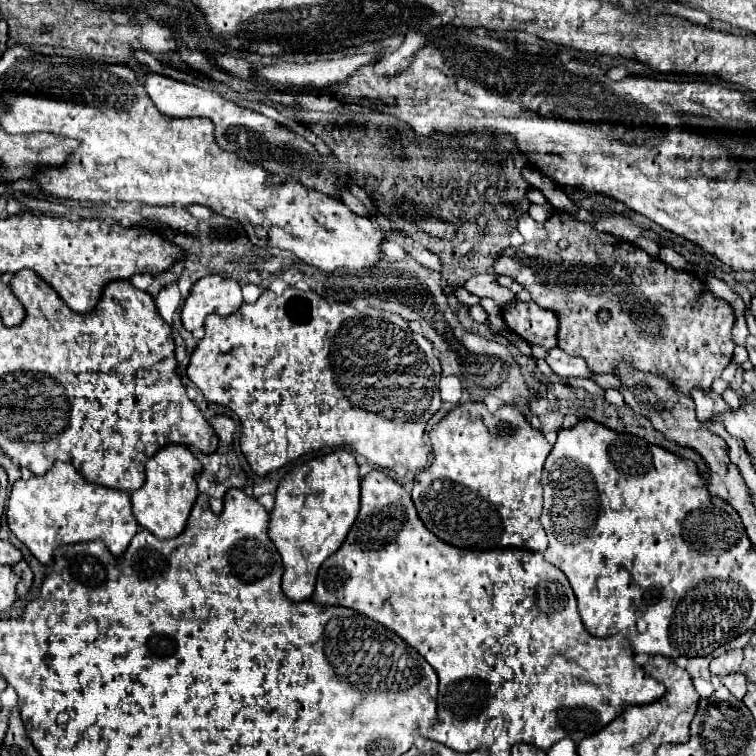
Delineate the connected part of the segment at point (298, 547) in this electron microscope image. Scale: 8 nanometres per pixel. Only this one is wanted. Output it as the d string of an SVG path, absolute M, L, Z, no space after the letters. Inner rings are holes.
M336 450L292 468L276 490L276 506L270 514L270 540L276 544L282 562L282 590L294 600L310 600L320 564L344 542L360 508L360 474L354 454Z

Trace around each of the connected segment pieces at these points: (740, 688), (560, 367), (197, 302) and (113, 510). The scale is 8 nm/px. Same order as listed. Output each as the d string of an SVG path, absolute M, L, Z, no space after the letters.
M742 672L724 676L724 678L722 678L722 684L724 684L738 700L744 698L744 694L746 694L746 676L744 676Z
M560 348L548 350L544 360L550 366L550 370L560 378L568 378L568 376L590 378L590 370L588 370L586 362L582 358L572 358L570 354L564 354L564 350L560 350Z
M220 274L204 276L192 286L192 292L182 306L182 324L188 332L194 332L204 326L208 314L230 316L242 302L240 284L236 280Z
M56 462L44 476L16 480L8 498L6 516L14 536L44 566L52 562L58 546L90 540L102 540L114 556L120 556L138 532L138 522L134 520L128 492L88 482L74 466L66 462Z

